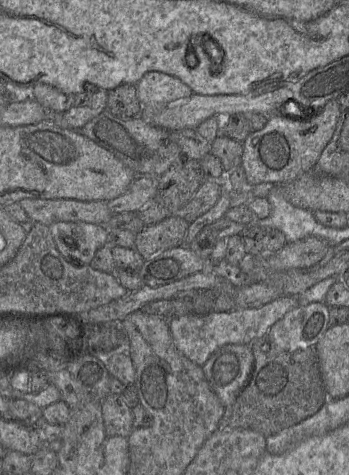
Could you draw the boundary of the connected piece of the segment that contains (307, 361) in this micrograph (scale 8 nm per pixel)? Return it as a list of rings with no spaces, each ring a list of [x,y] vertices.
[[[267,336],[253,341],[254,368],[249,381],[220,420],[219,429],[250,429],[269,437],[315,415],[329,398],[314,349],[294,352],[273,345]]]

